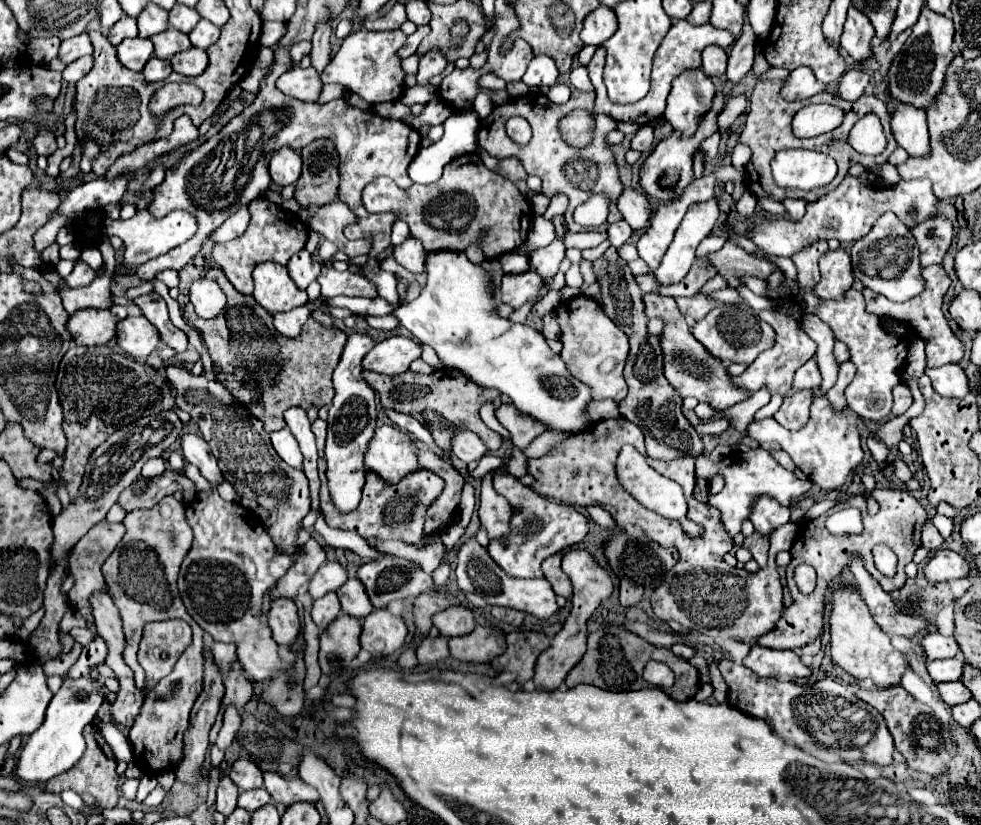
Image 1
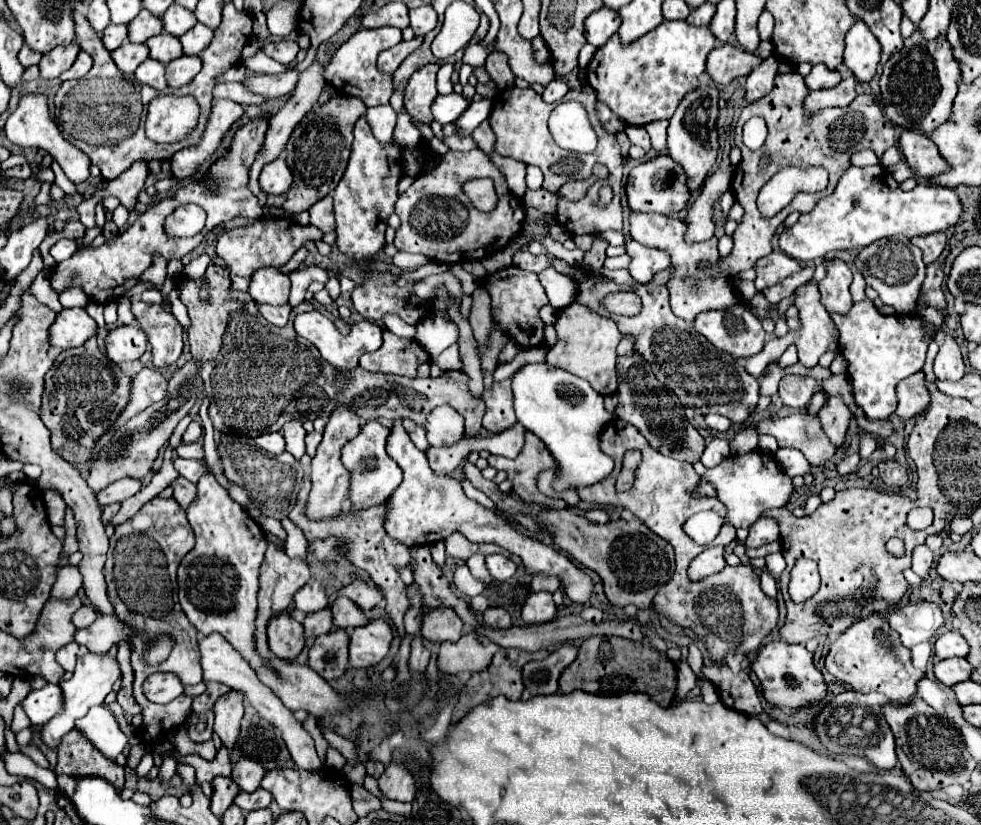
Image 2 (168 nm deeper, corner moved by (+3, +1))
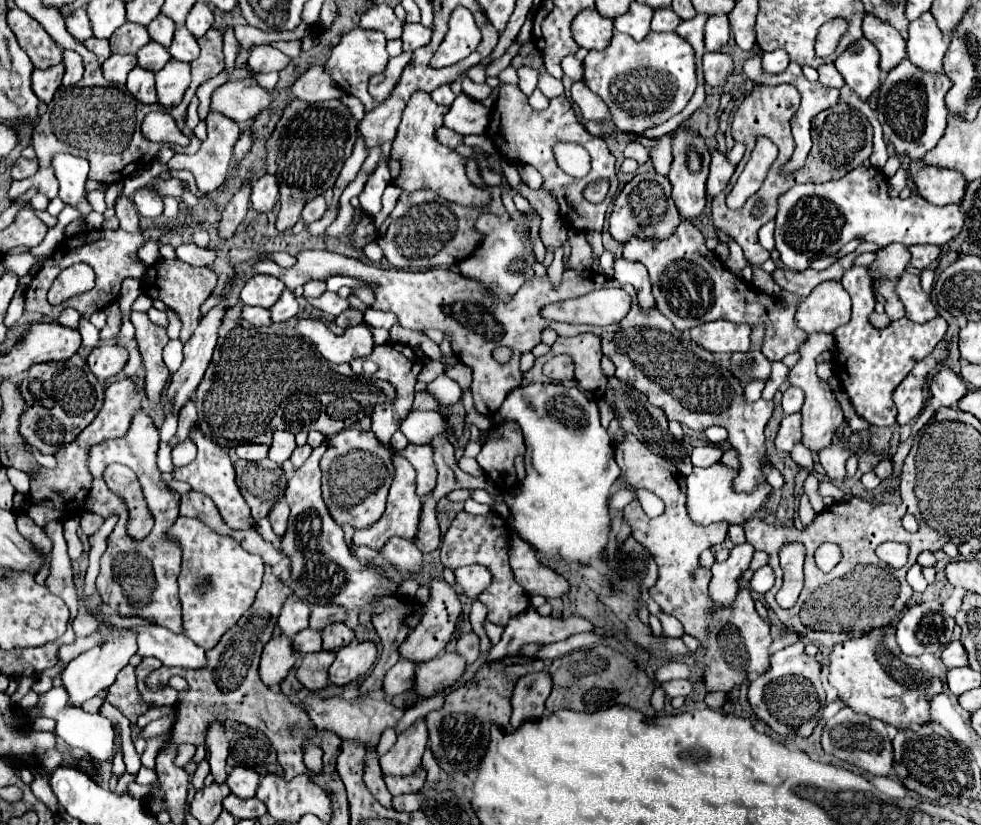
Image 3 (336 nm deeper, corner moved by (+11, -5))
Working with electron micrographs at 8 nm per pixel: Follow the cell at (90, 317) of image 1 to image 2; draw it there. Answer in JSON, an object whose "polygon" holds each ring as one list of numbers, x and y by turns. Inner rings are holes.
{"polygon":[[63,309,51,325,51,345,69,349,79,347,97,335,97,323,85,309]]}

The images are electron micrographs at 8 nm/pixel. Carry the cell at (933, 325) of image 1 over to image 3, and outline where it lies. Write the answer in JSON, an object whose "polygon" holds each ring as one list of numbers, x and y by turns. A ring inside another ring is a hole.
{"polygon":[[943,365,931,381,931,405,935,411,939,407,955,407,965,393,965,383,947,365]]}

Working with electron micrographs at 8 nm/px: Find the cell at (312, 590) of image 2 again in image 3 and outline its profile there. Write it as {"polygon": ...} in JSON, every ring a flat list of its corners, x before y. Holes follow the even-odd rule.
{"polygon":[[295,595,287,597,277,625,283,635,295,637,299,631,309,627,309,607,303,601,299,601]]}

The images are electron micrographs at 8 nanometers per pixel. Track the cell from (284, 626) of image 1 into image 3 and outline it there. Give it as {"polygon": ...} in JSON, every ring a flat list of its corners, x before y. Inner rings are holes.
{"polygon":[[275,635,263,649,261,665,259,665,259,677,265,685,273,687,283,683,283,679,289,675,289,671,295,667,299,653,295,653,291,639,283,635]]}

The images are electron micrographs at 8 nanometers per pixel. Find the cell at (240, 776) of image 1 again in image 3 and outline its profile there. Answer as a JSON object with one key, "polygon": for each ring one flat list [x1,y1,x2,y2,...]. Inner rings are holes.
{"polygon":[[235,767,229,773,225,783,233,795,249,799,249,797,255,797,255,791,259,785,259,773,255,769,249,769,249,767]]}

